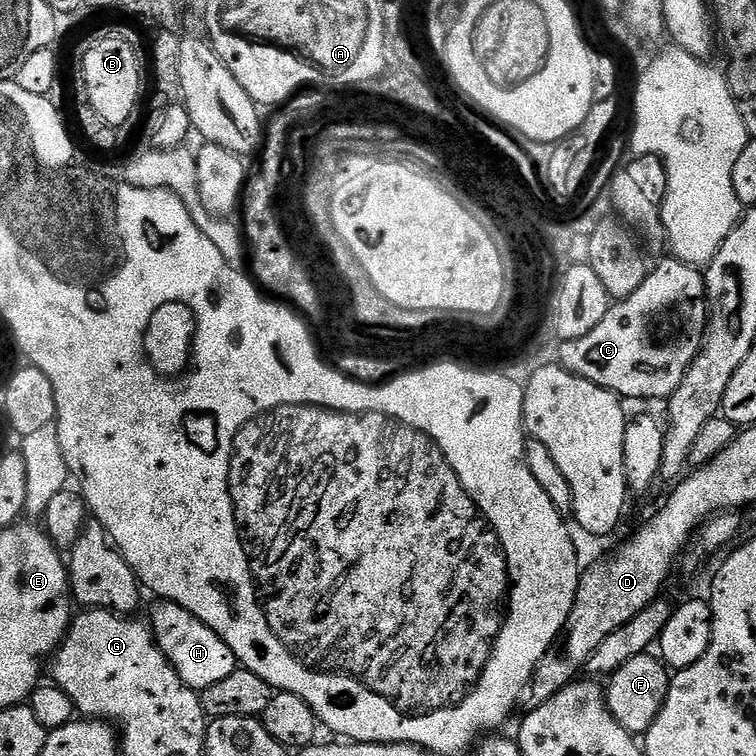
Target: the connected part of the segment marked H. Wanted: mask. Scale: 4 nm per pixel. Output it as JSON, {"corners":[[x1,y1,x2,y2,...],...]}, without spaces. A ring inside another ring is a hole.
{"corners":[[160,600,152,608,152,620,150,619,150,631,156,639,156,645,162,650,162,654,174,666,178,678,186,686,203,690,214,686,214,682,222,682,222,678,230,678,238,667,234,650,210,630,190,610,178,606,169,600]]}

